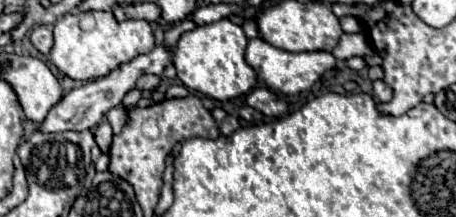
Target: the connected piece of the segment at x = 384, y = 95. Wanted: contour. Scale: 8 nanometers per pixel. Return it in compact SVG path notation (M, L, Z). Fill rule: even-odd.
M373 81L373 95L379 101L389 101L393 97L393 89L385 81Z

